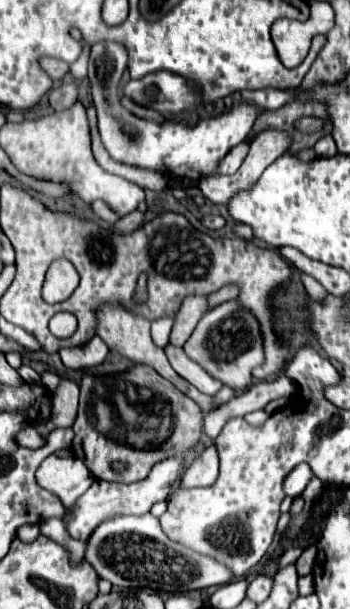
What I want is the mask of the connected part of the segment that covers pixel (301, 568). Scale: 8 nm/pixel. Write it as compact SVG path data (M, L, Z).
M309 544L307 546L307 552L299 556L299 560L297 560L297 572L299 572L299 576L307 576L307 574L313 572L315 552L317 552L317 546L315 544Z

